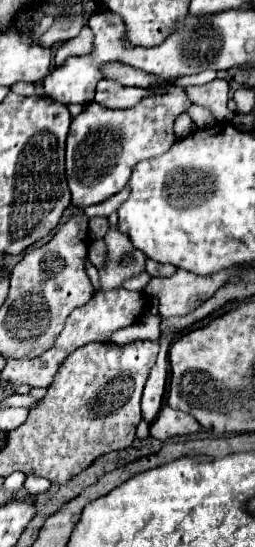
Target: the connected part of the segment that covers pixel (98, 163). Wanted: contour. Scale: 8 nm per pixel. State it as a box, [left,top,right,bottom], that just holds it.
[66,86,190,208]

